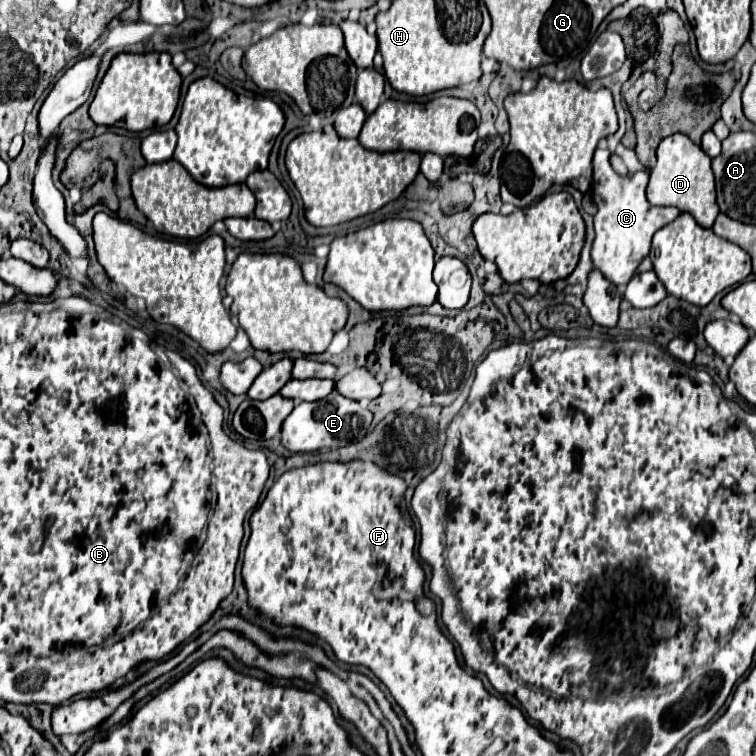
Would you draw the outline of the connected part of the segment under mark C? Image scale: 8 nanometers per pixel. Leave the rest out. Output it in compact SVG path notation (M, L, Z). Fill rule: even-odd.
M597 149L593 157L593 201L597 205L595 213L595 241L591 249L593 265L619 289L623 289L629 279L637 273L637 267L651 251L653 235L677 219L681 213L677 207L655 207L647 201L649 171L641 169L633 175L619 175L611 167L611 151Z

